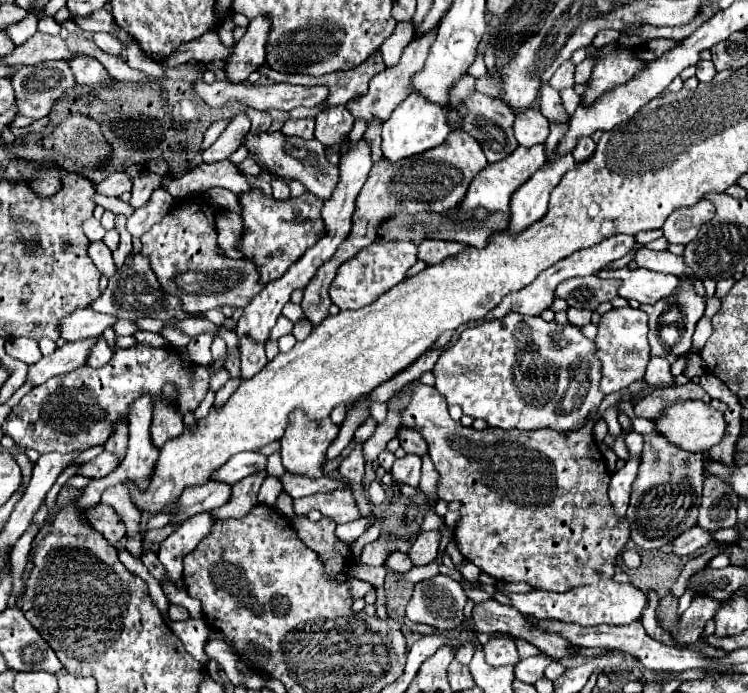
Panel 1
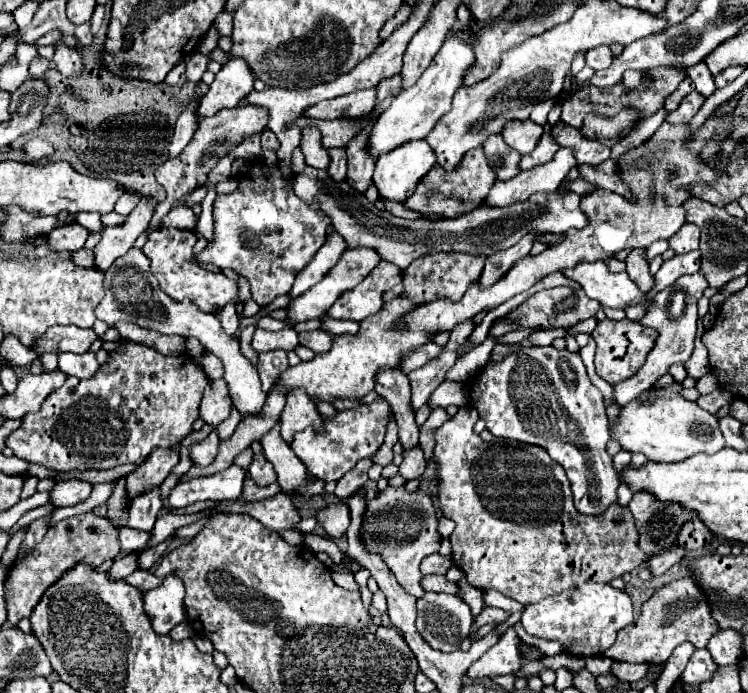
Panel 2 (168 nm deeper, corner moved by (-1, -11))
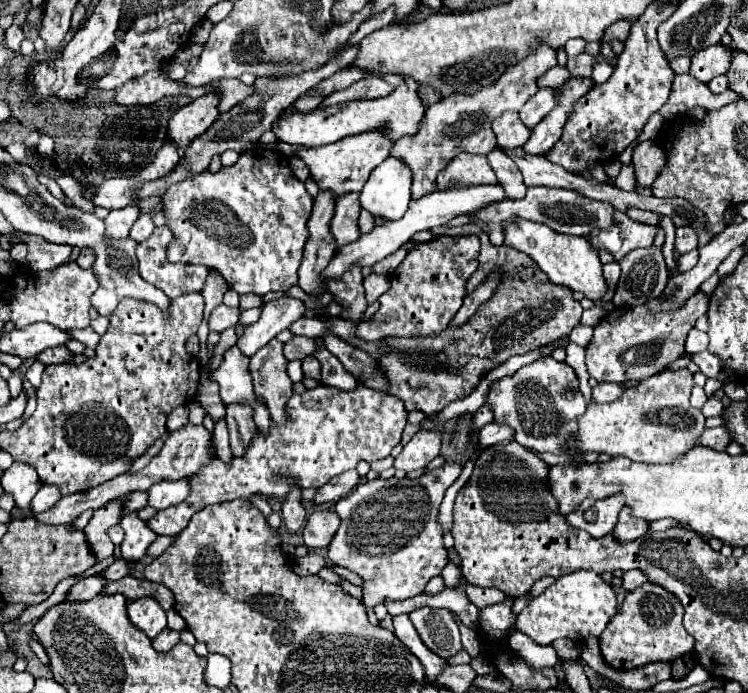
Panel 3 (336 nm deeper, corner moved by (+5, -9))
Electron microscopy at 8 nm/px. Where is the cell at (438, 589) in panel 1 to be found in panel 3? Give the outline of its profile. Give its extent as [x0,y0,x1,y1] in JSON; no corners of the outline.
[410,606,462,660]

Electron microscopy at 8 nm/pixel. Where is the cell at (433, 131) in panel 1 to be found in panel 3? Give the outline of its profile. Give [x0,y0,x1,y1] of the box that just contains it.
[360,156,412,220]

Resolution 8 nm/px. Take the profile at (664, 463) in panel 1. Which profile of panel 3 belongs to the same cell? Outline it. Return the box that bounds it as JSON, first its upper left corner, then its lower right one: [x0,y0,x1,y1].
[614,506,650,542]

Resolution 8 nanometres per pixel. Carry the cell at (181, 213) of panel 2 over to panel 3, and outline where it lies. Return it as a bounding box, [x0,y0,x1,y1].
[130,214,154,242]

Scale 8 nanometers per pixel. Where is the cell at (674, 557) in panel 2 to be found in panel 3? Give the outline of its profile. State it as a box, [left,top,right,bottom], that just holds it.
[622,570,648,590]

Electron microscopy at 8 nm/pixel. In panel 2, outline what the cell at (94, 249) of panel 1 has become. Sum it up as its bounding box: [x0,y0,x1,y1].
[70,248,94,268]

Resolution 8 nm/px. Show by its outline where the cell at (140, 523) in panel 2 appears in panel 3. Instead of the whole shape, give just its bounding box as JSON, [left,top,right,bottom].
[120,512,156,560]

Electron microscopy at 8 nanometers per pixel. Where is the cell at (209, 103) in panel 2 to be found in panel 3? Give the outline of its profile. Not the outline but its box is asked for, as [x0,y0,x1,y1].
[168,88,220,150]

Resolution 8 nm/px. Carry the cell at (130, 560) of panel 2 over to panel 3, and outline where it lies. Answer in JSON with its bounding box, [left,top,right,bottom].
[68,574,106,600]

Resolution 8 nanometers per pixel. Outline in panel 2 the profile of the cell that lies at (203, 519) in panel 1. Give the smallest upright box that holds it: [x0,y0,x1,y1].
[144,576,186,634]

